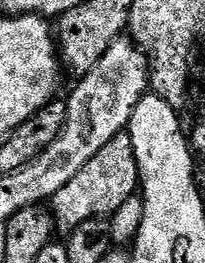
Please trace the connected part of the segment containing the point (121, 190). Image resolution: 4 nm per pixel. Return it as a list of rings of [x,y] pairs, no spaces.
[[[123,132],[112,136],[76,176],[52,199],[52,214],[59,223],[77,224],[89,222],[91,218],[105,219],[112,216],[124,204],[124,200],[135,197],[139,189],[138,165],[136,164],[136,148],[132,148],[132,136]]]

